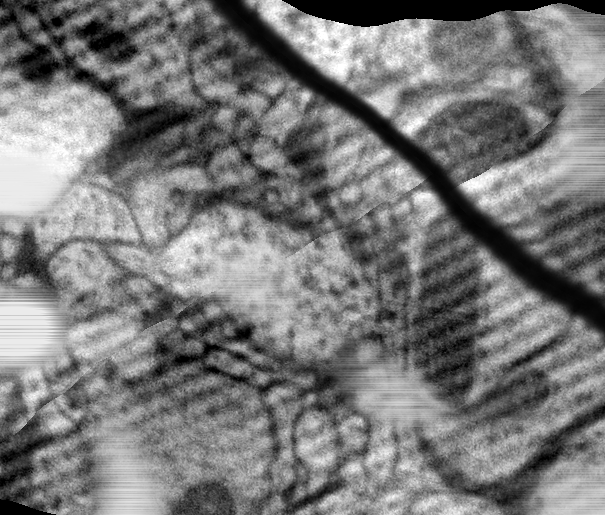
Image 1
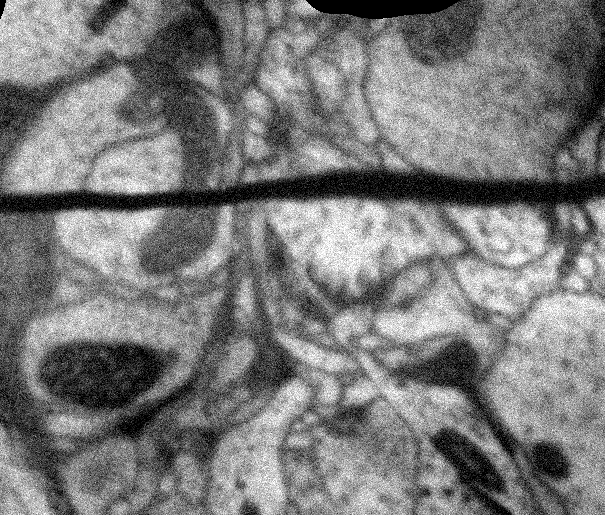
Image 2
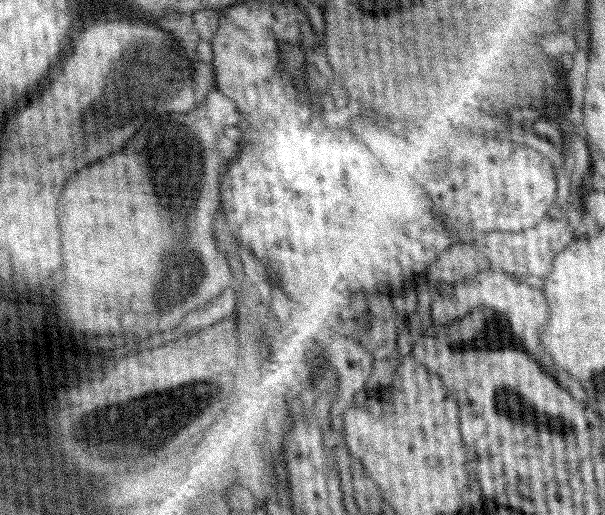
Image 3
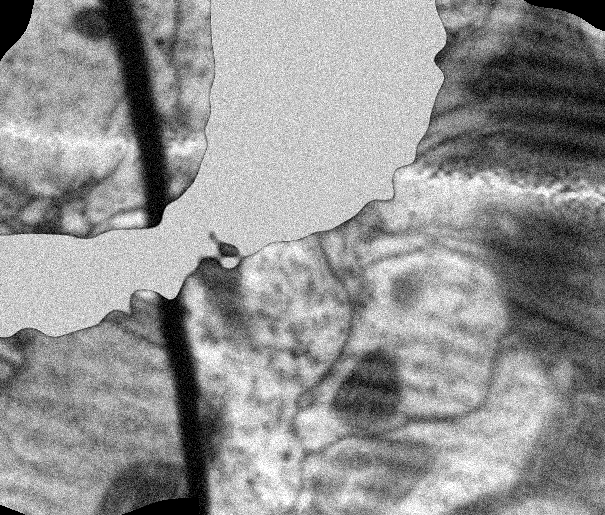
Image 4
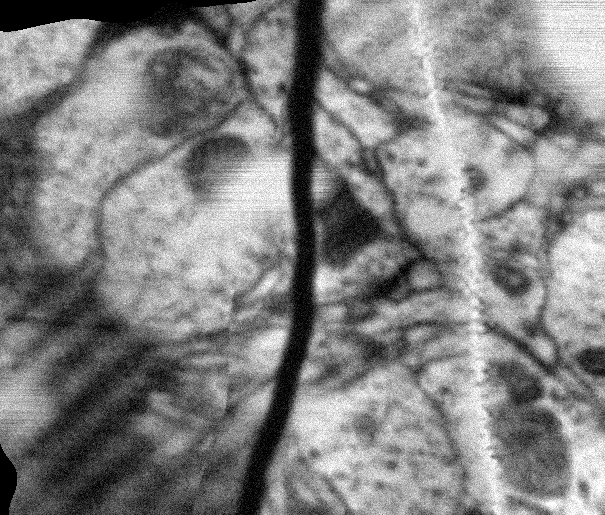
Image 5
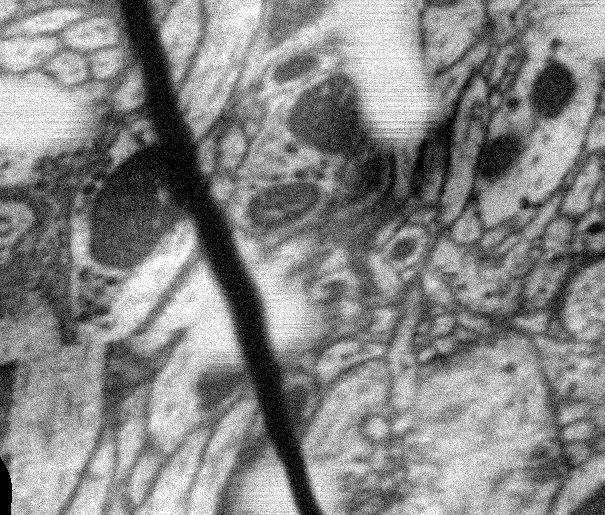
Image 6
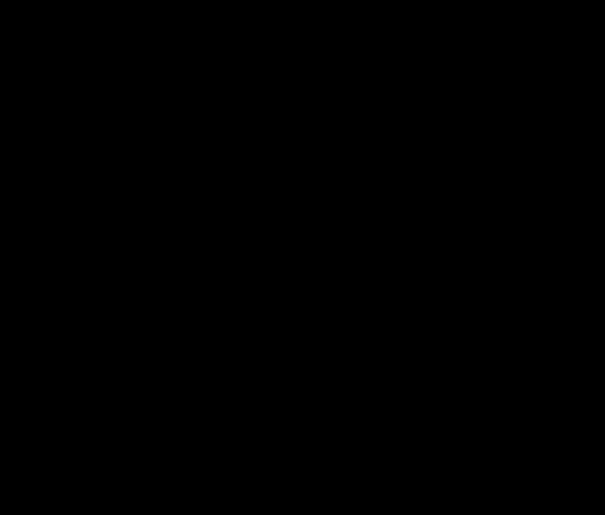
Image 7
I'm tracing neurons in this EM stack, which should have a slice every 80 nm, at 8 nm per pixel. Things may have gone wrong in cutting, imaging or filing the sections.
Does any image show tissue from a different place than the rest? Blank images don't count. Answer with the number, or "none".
6

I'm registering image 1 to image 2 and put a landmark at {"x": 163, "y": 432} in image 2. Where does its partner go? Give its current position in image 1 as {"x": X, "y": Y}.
{"x": 396, "y": 88}

